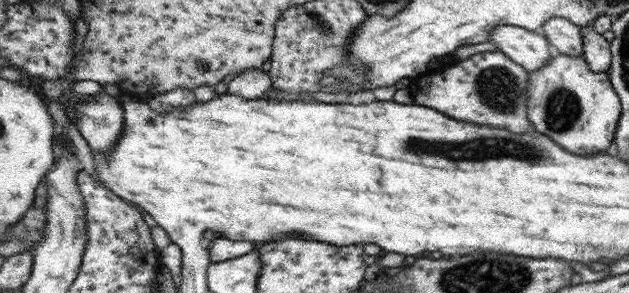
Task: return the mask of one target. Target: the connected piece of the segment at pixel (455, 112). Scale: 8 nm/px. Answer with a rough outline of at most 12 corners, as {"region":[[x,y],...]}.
{"region":[[500,50],[425,77],[414,103],[526,133],[529,75]]}

